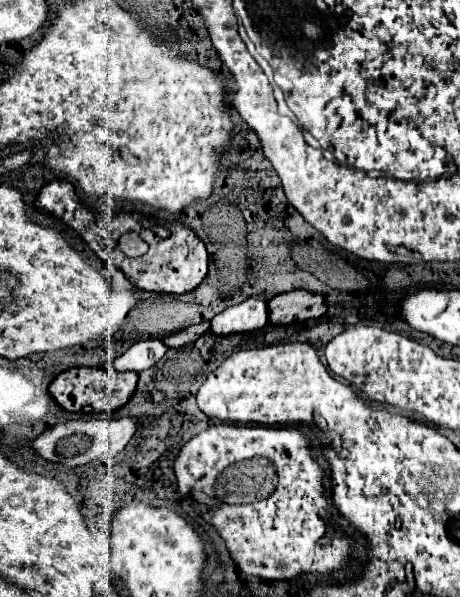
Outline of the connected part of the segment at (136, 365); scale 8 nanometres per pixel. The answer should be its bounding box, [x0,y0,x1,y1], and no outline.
[112,338,168,372]

